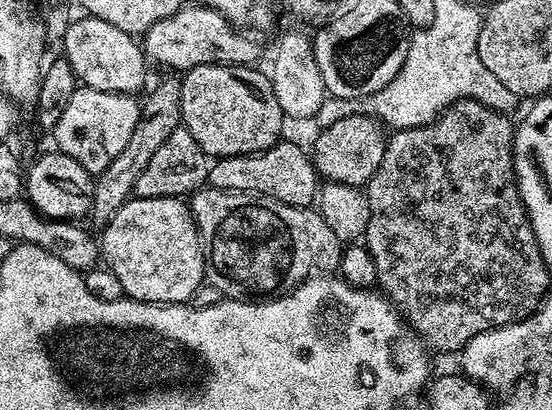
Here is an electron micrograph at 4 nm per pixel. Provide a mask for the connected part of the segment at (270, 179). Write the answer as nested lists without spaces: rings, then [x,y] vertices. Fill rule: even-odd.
[[[284,140],[262,153],[249,153],[235,157],[220,157],[211,164],[209,188],[229,193],[258,193],[285,205],[305,209],[315,204],[319,196],[320,178],[314,169],[309,152]]]

